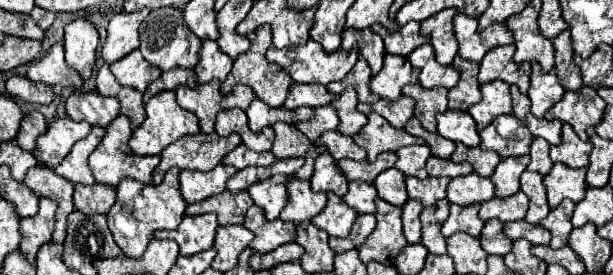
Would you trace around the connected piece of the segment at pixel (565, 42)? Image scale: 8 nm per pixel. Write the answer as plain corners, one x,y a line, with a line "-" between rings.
569,29
559,33
553,39
553,45
555,45
555,73
559,77
559,83
565,89
577,91
583,85
583,81
579,77
579,67
573,61
573,47
571,47

